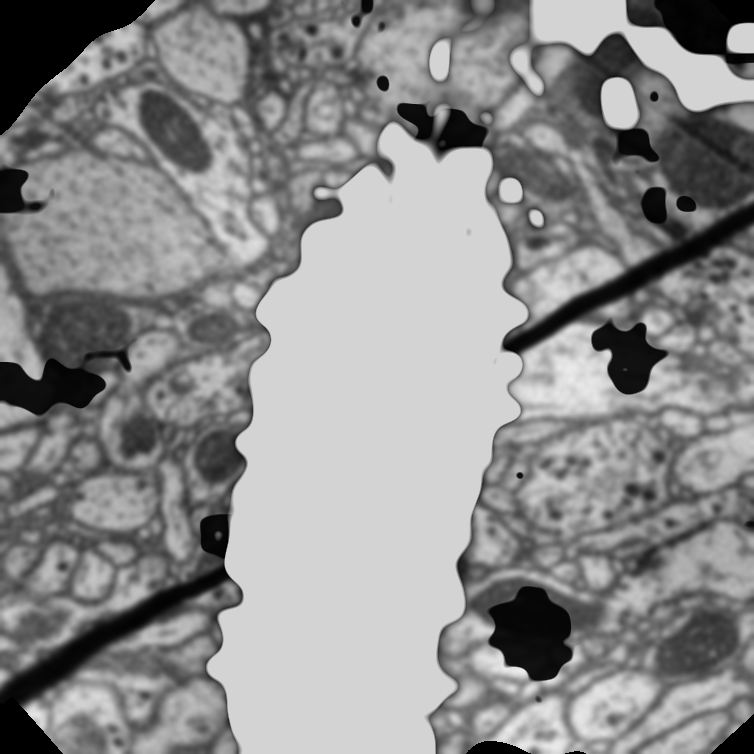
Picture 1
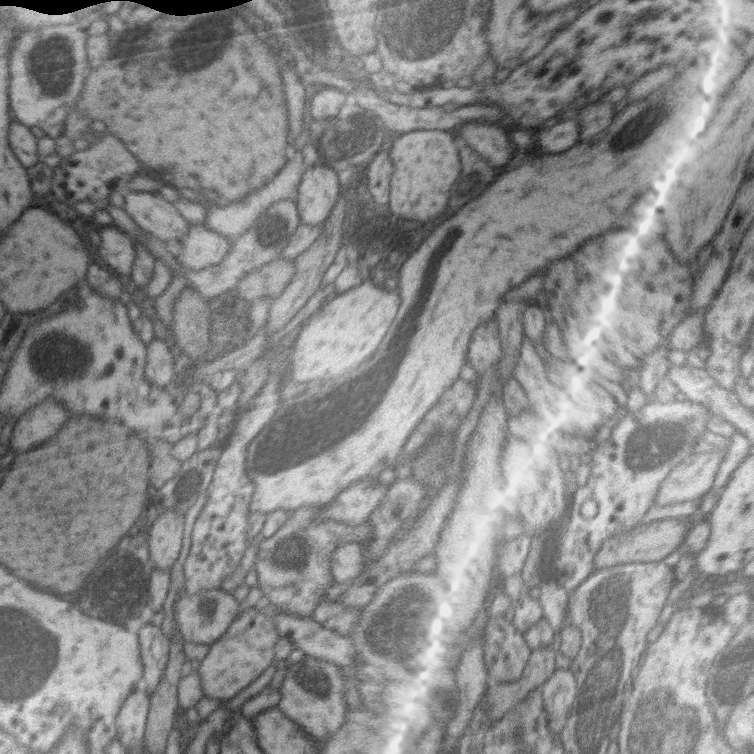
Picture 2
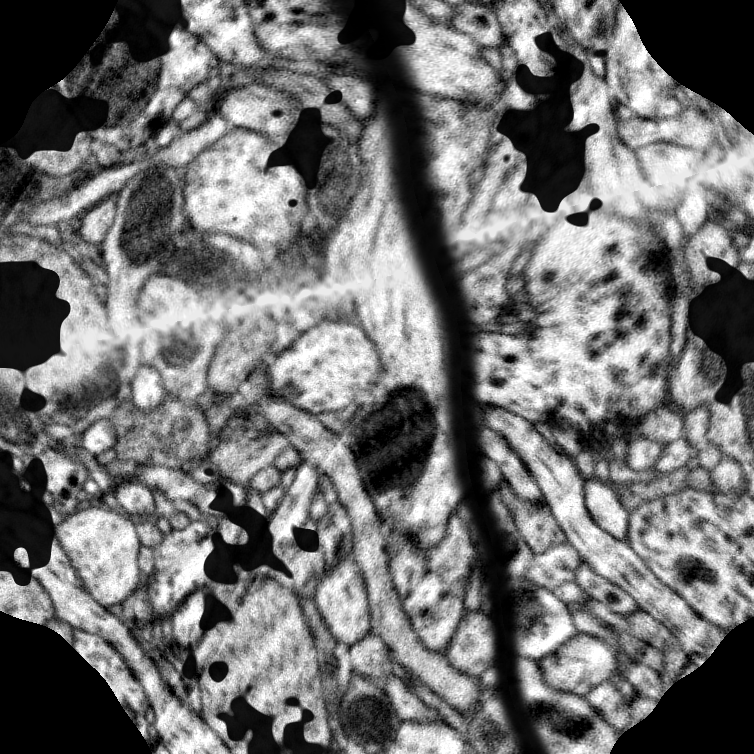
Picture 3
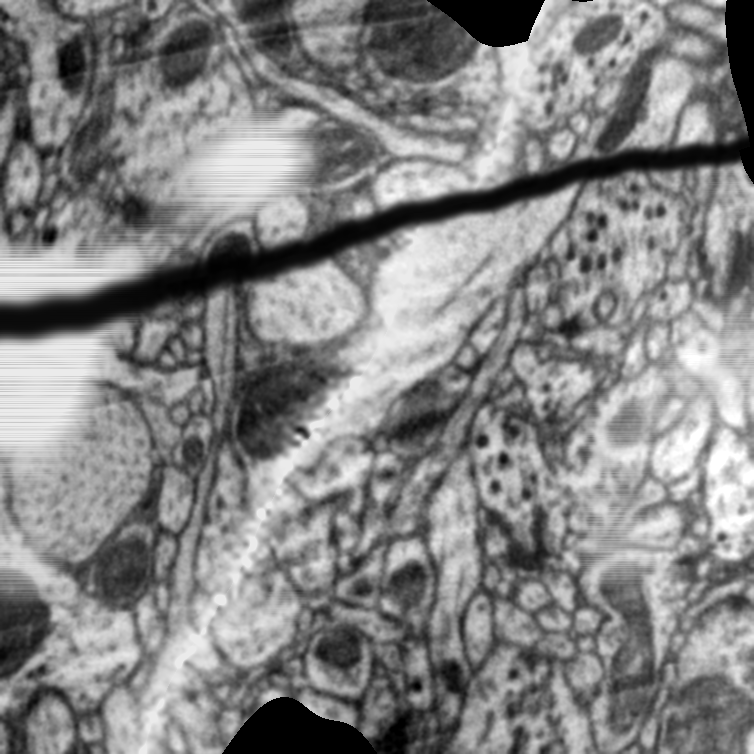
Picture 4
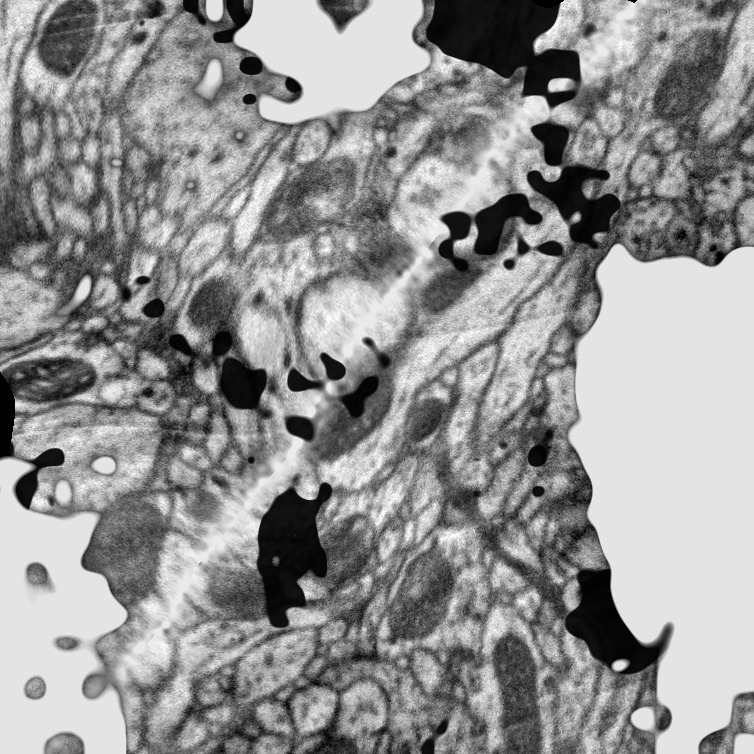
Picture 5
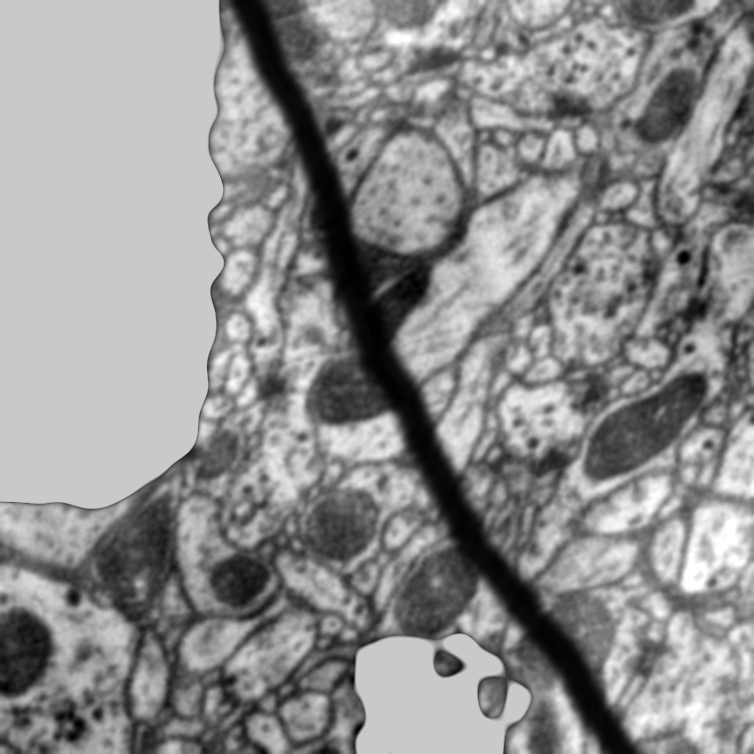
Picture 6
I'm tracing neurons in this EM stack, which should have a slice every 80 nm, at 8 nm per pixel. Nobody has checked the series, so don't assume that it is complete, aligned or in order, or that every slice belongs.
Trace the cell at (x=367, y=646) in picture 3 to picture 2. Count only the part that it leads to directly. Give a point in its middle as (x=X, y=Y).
(x=159, y=583)

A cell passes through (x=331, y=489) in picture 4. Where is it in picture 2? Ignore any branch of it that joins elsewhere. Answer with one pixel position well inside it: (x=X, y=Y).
(x=354, y=505)

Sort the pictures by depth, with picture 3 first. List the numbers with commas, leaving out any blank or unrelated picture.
3, 4, 2, 1, 6, 5

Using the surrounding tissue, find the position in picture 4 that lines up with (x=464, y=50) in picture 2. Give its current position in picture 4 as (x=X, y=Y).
(x=480, y=67)

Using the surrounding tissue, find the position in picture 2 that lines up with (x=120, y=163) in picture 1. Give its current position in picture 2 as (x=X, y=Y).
(x=38, y=452)

